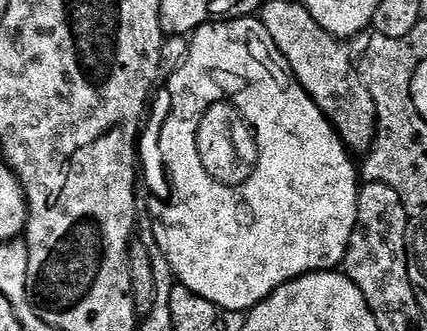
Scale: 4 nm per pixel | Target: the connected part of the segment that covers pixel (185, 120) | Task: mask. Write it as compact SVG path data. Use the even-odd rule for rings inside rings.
M257 16L201 25L189 41L186 62L170 81L175 103L158 137L158 153L170 176L166 185L170 201L154 205L166 224L157 248L168 259L175 278L188 291L196 291L196 295L208 299L219 311L245 314L289 281L309 273L337 270L345 262L358 227L360 169L354 166L355 158L338 130L296 79L288 59ZM214 109L222 113L222 119L224 113L230 113L232 129L246 129L248 133L244 151L252 149L252 157L237 162L238 185L225 185L222 182L225 180L215 176L206 152L200 147L198 115L212 113Z

